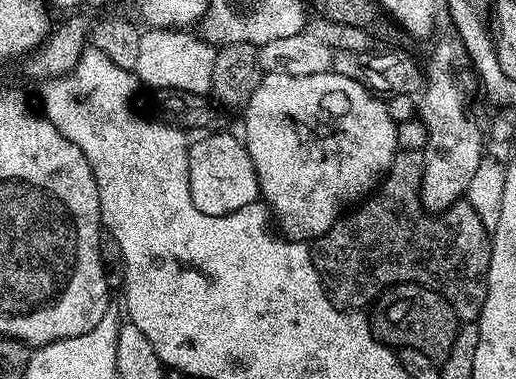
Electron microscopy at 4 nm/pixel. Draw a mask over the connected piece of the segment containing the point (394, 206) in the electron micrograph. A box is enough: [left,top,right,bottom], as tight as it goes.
[312,151,491,322]

